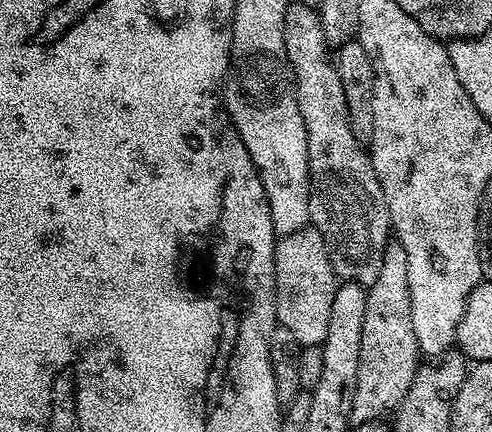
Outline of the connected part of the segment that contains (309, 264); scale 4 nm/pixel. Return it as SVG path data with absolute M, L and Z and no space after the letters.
M302 227L276 242L275 318L278 325L293 333L300 347L317 347L325 341L336 286L337 276L329 261L327 246L316 227Z

